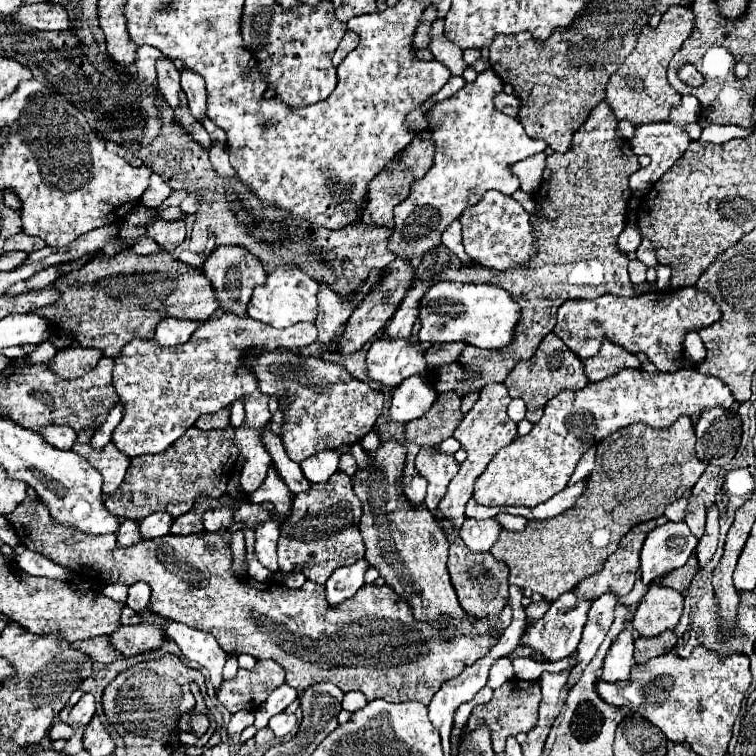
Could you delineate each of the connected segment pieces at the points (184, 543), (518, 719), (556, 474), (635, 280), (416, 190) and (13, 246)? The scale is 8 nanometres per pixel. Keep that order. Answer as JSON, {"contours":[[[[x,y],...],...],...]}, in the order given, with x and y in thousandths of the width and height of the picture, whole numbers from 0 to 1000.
{"contours":[[[[33,657],[33,660],[28,663],[28,668],[25,668],[17,679],[9,681],[9,689],[17,694],[20,705],[25,708],[25,713],[28,713],[28,718],[30,718],[33,724],[38,724],[38,726],[44,726],[44,729],[52,729],[52,731],[60,734],[62,739],[67,739],[67,742],[73,742],[73,745],[81,745],[81,747],[86,747],[89,753],[99,755],[99,758],[126,761],[126,763],[139,761],[139,771],[176,774],[179,769],[194,769],[194,771],[200,774],[200,779],[202,779],[202,808],[208,808],[210,813],[216,813],[216,816],[221,816],[221,819],[226,819],[226,821],[239,821],[239,824],[245,824],[245,827],[250,827],[250,829],[255,829],[255,832],[266,832],[266,835],[279,837],[279,840],[287,845],[287,851],[292,853],[292,858],[295,858],[298,864],[306,864],[306,866],[329,864],[329,866],[335,866],[337,872],[361,872],[361,874],[366,874],[366,877],[377,885],[377,890],[380,890],[380,906],[385,906],[385,909],[393,911],[393,914],[401,914],[401,911],[406,911],[409,906],[417,906],[417,903],[425,903],[425,901],[435,901],[435,903],[451,909],[451,914],[456,914],[456,917],[459,917],[459,914],[478,914],[478,917],[485,922],[485,927],[493,927],[493,925],[509,925],[509,927],[515,927],[515,930],[554,927],[554,930],[560,930],[560,933],[567,933],[570,922],[581,914],[581,909],[583,909],[589,901],[604,896],[615,882],[620,882],[620,880],[626,880],[631,872],[642,869],[642,866],[647,864],[647,858],[649,858],[649,856],[660,848],[660,843],[665,840],[663,832],[649,832],[649,835],[634,840],[634,837],[628,835],[628,816],[620,816],[620,813],[612,816],[612,819],[583,816],[583,819],[575,821],[575,824],[552,821],[552,819],[546,816],[544,803],[541,803],[515,774],[504,774],[504,776],[501,776],[501,774],[480,774],[480,776],[478,776],[478,784],[470,784],[464,792],[454,795],[451,800],[435,800],[433,792],[430,792],[430,774],[422,774],[422,771],[414,771],[414,769],[406,769],[398,779],[380,779],[380,776],[374,776],[374,774],[366,776],[364,769],[343,771],[343,769],[337,769],[335,763],[329,763],[327,755],[324,755],[324,761],[313,761],[313,758],[306,753],[306,747],[308,747],[308,729],[306,729],[308,705],[306,705],[306,702],[300,702],[298,708],[290,708],[290,705],[269,705],[269,708],[218,708],[218,710],[187,716],[187,718],[181,718],[181,721],[176,721],[176,724],[160,724],[160,721],[155,718],[155,710],[152,710],[152,708],[128,708],[128,710],[126,710],[126,708],[115,708],[115,705],[110,705],[110,702],[104,702],[104,700],[99,700],[99,697],[94,697],[94,694],[78,694],[78,692],[73,692],[73,687],[65,681],[65,673],[54,665],[54,657]]],[[[676,898],[668,906],[663,906],[660,911],[655,911],[652,925],[642,933],[631,933],[620,948],[618,956],[618,967],[628,967],[634,959],[644,959],[649,964],[649,983],[652,983],[652,993],[655,999],[668,993],[668,980],[676,972],[687,972],[687,970],[700,970],[708,959],[710,959],[710,938],[716,930],[716,911],[713,911],[713,901],[687,901],[687,898]]],[[[824,488],[792,507],[776,507],[766,517],[742,517],[721,536],[716,557],[705,562],[700,575],[684,578],[657,597],[642,626],[628,636],[626,660],[644,671],[708,671],[745,649],[769,602],[806,573],[843,557],[866,567],[882,567],[898,549],[927,549],[930,541],[948,536],[959,541],[972,536],[967,515],[954,501],[919,488],[866,496],[848,488]]],[[[845,343],[832,347],[832,365],[837,376],[844,377],[853,372],[853,358],[856,358],[856,353]]],[[[647,91],[647,94],[636,97],[626,110],[618,110],[604,126],[599,126],[597,131],[589,131],[573,142],[567,160],[575,163],[570,168],[570,179],[578,192],[578,202],[575,202],[575,213],[573,213],[573,221],[567,224],[567,229],[562,229],[562,234],[557,239],[546,242],[544,258],[522,276],[520,308],[525,308],[525,311],[517,313],[515,329],[525,340],[549,343],[549,340],[557,340],[557,337],[567,335],[570,329],[575,329],[583,321],[586,303],[597,292],[602,292],[618,271],[623,271],[623,269],[628,271],[628,266],[636,263],[636,255],[655,250],[655,253],[663,253],[665,258],[679,258],[687,250],[687,237],[676,229],[676,218],[689,210],[697,210],[702,205],[718,202],[724,197],[724,189],[716,184],[702,184],[681,155],[665,152],[655,144],[652,128],[663,120],[665,120],[665,107],[652,97],[652,91]]],[[[25,308],[22,313],[12,313],[12,319],[7,321],[4,332],[33,332],[33,335],[44,335],[60,327],[60,319],[54,319],[52,313],[41,313],[33,308]]]]}

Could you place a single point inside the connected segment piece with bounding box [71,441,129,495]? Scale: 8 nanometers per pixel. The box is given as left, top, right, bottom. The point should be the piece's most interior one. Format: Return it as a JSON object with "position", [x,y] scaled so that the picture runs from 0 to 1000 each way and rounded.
{"position":[146,610]}

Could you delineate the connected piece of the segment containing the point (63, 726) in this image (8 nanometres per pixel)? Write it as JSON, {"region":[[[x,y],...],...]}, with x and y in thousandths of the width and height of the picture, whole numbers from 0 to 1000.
{"region":[[[75,954],[75,956],[67,962],[67,967],[65,967],[65,972],[67,972],[70,980],[73,980],[73,978],[91,978],[97,970],[99,970],[97,962],[89,959],[89,956],[83,956],[83,954]]]}

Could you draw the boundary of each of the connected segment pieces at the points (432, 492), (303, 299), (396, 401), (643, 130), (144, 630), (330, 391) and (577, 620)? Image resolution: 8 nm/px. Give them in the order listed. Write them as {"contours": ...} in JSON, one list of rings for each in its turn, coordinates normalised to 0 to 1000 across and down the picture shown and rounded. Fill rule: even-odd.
{"contours":[[[[562,589],[562,591],[557,591],[557,597],[549,607],[549,618],[567,636],[562,671],[570,679],[575,679],[581,671],[578,663],[586,660],[597,631],[602,631],[607,623],[607,612],[602,610],[599,602],[581,599],[578,589]]],[[[372,351],[372,353],[364,353],[364,358],[353,366],[351,377],[335,385],[335,393],[327,403],[327,417],[348,427],[356,427],[361,433],[382,433],[396,425],[417,425],[419,388],[422,388],[422,377],[406,361],[401,361],[393,353]]],[[[541,499],[520,517],[515,552],[517,557],[533,557],[533,560],[560,552],[570,541],[575,525],[578,525],[575,515],[565,509],[562,501]]],[[[885,160],[843,165],[840,168],[840,181],[835,184],[837,202],[840,205],[858,205],[861,216],[858,216],[858,221],[851,221],[851,224],[845,224],[843,229],[835,231],[835,250],[843,258],[853,258],[864,247],[864,242],[869,242],[877,234],[877,229],[885,226],[890,221],[890,216],[906,202],[906,197],[911,194],[911,189],[914,189],[914,181],[909,179],[909,173],[901,165],[890,165]]],[[[197,824],[163,829],[147,840],[152,858],[160,861],[165,869],[205,861],[218,851],[218,845],[221,845],[218,832],[213,827],[197,827]]],[[[366,462],[361,467],[332,472],[329,483],[335,493],[340,493],[345,520],[377,530],[372,581],[380,602],[393,612],[427,594],[475,586],[496,565],[499,552],[507,544],[507,520],[493,517],[454,485],[422,472],[403,472],[382,462]]],[[[758,782],[745,784],[737,795],[729,798],[721,816],[716,816],[713,821],[708,821],[702,827],[702,832],[698,832],[689,845],[689,853],[718,864],[726,874],[739,874],[745,869],[753,869],[769,848],[769,837],[771,837],[771,829],[774,829],[774,821],[776,821],[779,803],[782,803],[782,795],[763,792],[763,787]]]]}

